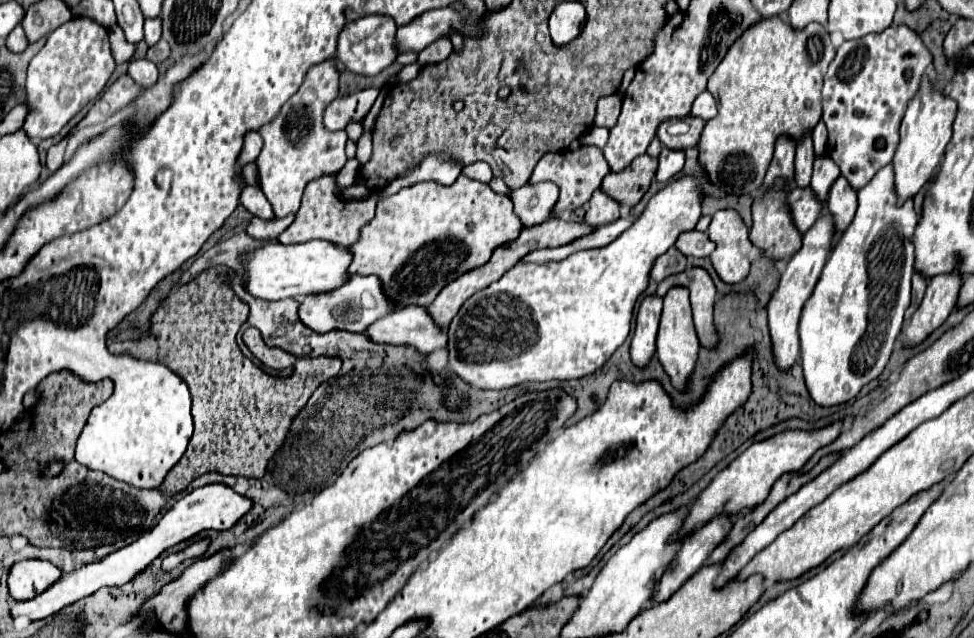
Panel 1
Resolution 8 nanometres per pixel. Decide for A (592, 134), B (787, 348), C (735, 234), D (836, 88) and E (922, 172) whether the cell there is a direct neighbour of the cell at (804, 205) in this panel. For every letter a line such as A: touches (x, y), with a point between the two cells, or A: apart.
A: apart
B: touches (814, 222)
C: apart
D: apart
E: apart

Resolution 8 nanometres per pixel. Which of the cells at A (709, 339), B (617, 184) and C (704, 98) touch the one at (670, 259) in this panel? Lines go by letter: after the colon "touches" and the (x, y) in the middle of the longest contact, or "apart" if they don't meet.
A: touches (674, 274)
B: apart
C: apart

